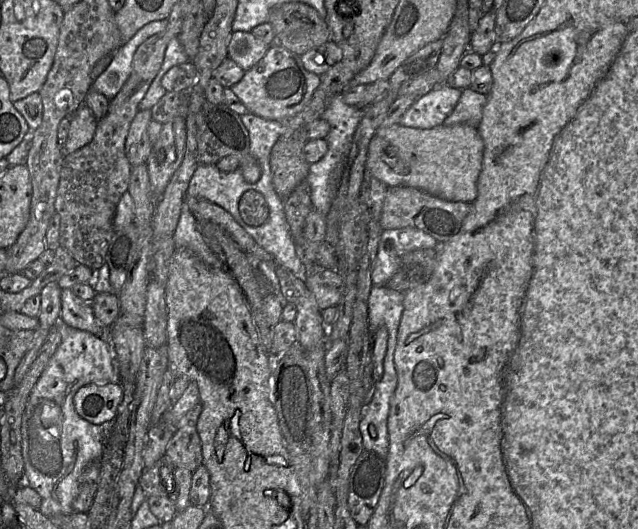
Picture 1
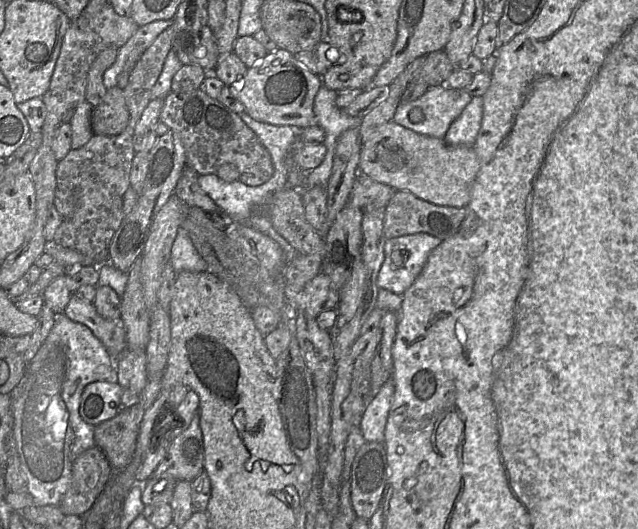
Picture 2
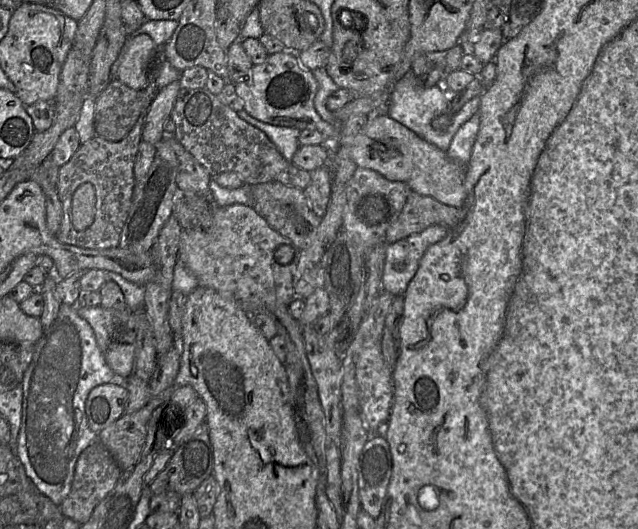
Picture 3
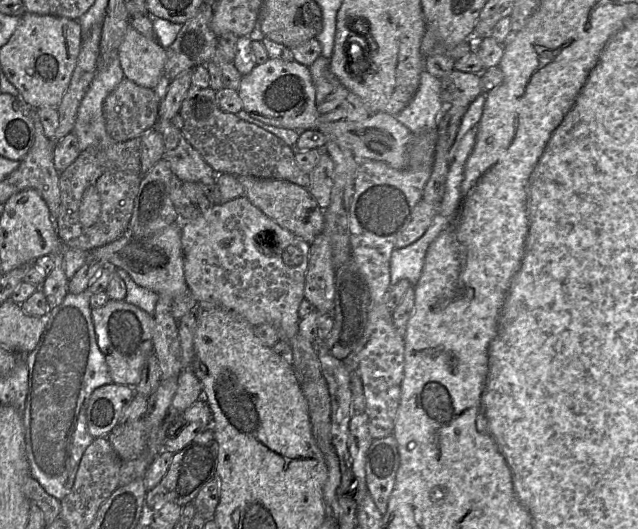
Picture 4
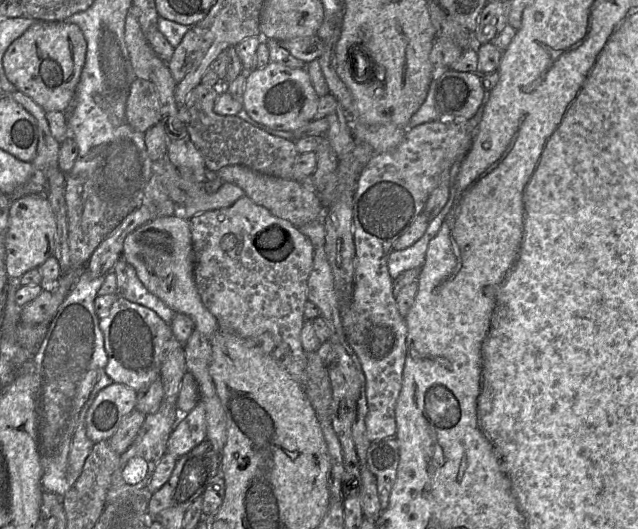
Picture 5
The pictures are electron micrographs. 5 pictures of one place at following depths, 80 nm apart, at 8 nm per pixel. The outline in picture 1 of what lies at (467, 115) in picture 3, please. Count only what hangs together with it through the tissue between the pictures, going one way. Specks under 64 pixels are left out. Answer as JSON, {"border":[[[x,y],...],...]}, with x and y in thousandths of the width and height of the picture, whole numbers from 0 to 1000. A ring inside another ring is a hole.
{"border":[[[694,157],[657,183],[630,217],[625,234],[654,244],[674,244],[693,236],[708,214],[724,168]]]}

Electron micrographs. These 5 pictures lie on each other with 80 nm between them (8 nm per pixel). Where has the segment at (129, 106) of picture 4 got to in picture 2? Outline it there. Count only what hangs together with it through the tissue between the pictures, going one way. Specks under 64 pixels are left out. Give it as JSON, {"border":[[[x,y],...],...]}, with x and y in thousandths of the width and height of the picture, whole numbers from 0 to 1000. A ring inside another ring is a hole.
{"border":[[[166,168],[158,193],[144,208],[144,248],[152,255],[182,257],[199,240],[204,225],[193,168]]]}

